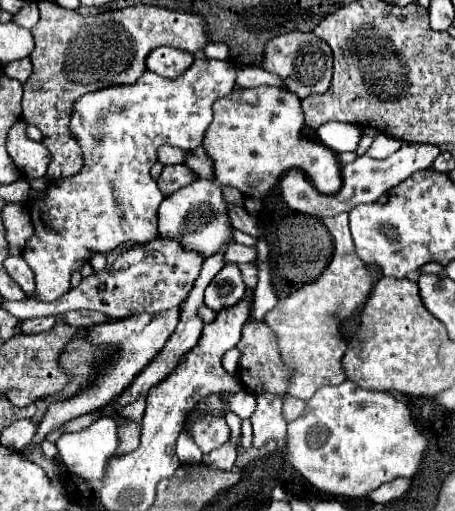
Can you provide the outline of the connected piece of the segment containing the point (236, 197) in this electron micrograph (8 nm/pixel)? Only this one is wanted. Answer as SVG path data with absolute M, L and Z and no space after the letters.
M227 186L227 188L223 188L223 196L225 196L227 204L233 204L233 206L239 206L239 208L245 208L245 204L243 204L243 194L241 194L239 190Z

